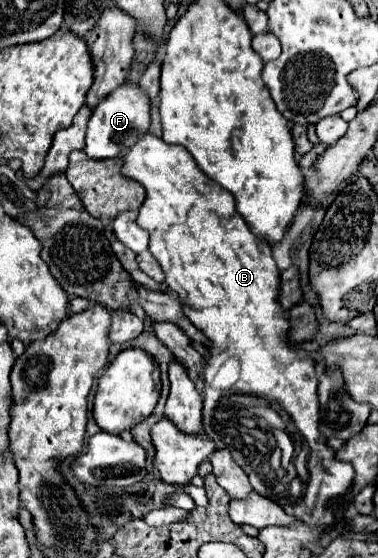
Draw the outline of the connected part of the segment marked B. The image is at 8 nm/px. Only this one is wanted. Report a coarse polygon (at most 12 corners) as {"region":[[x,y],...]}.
{"region":[[191,153],[123,177],[165,285],[211,341],[205,433],[253,489],[335,525],[349,491],[285,339],[279,269]]}

